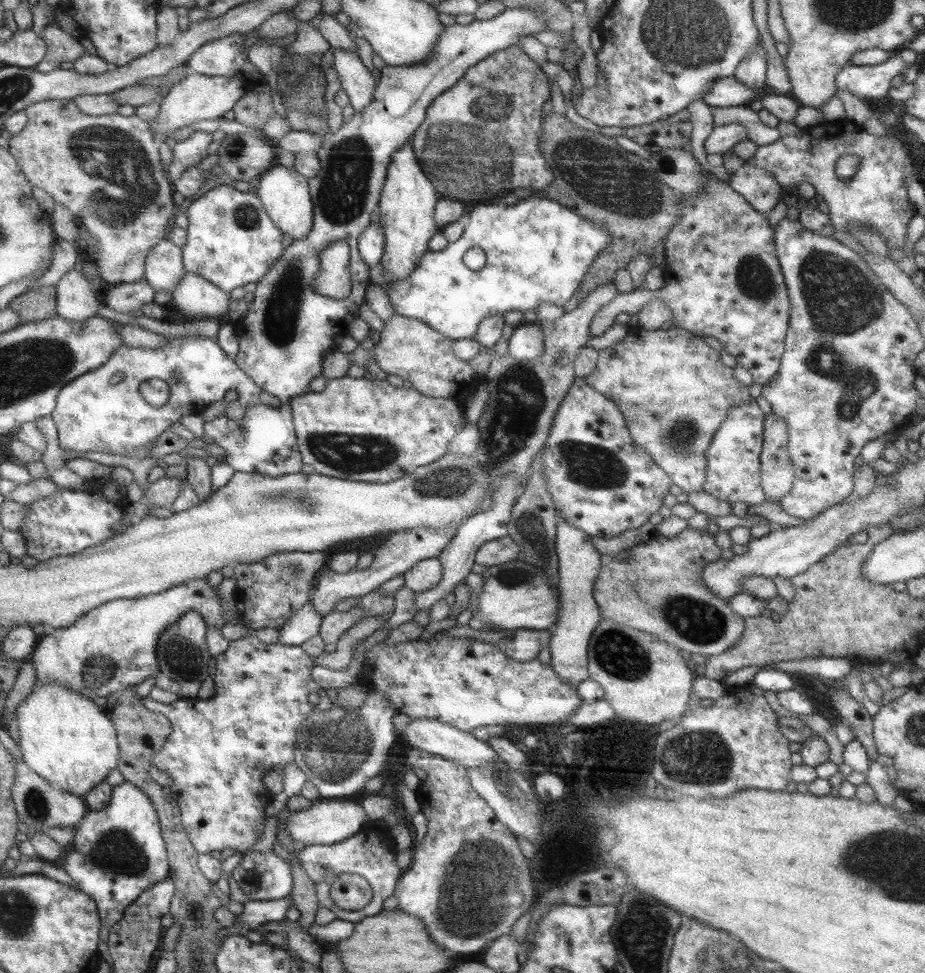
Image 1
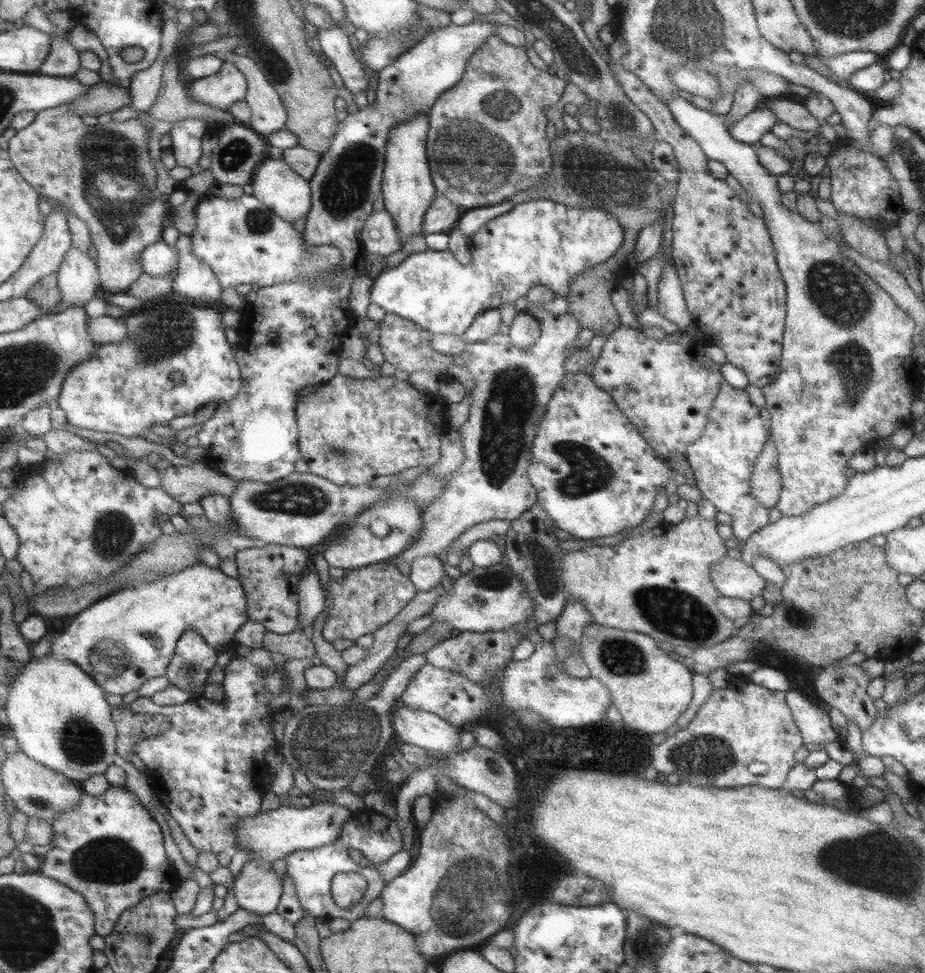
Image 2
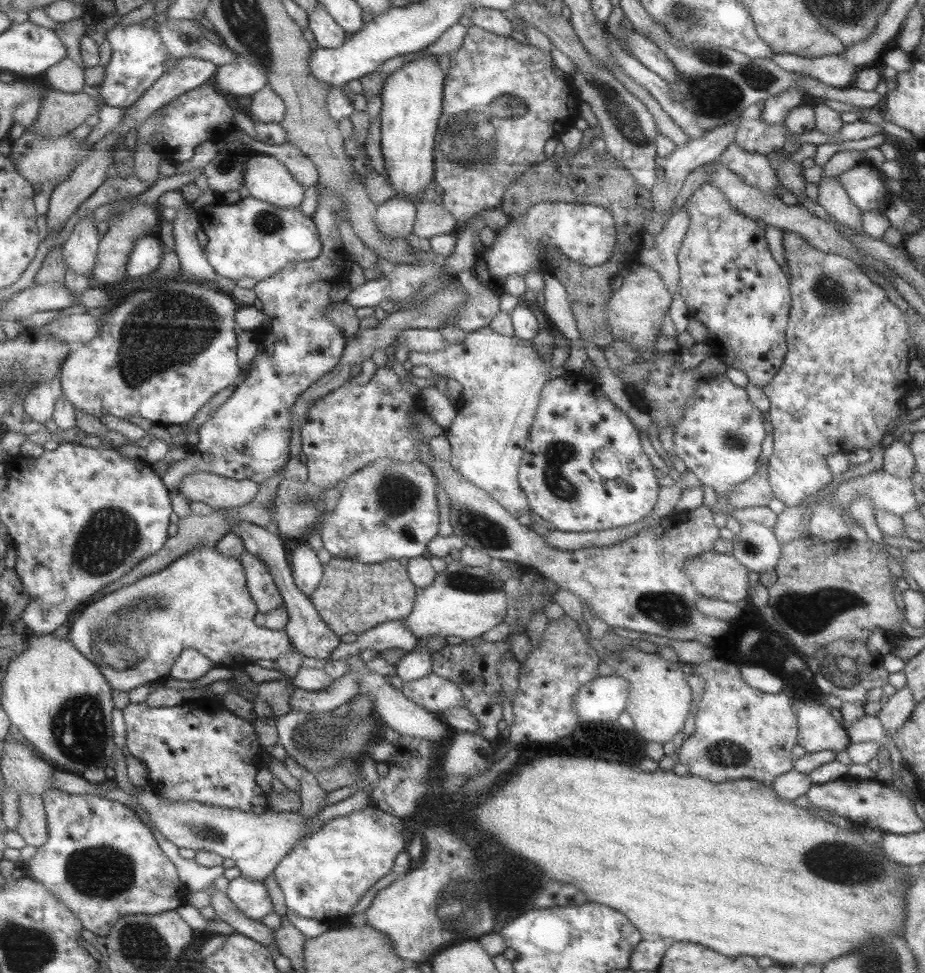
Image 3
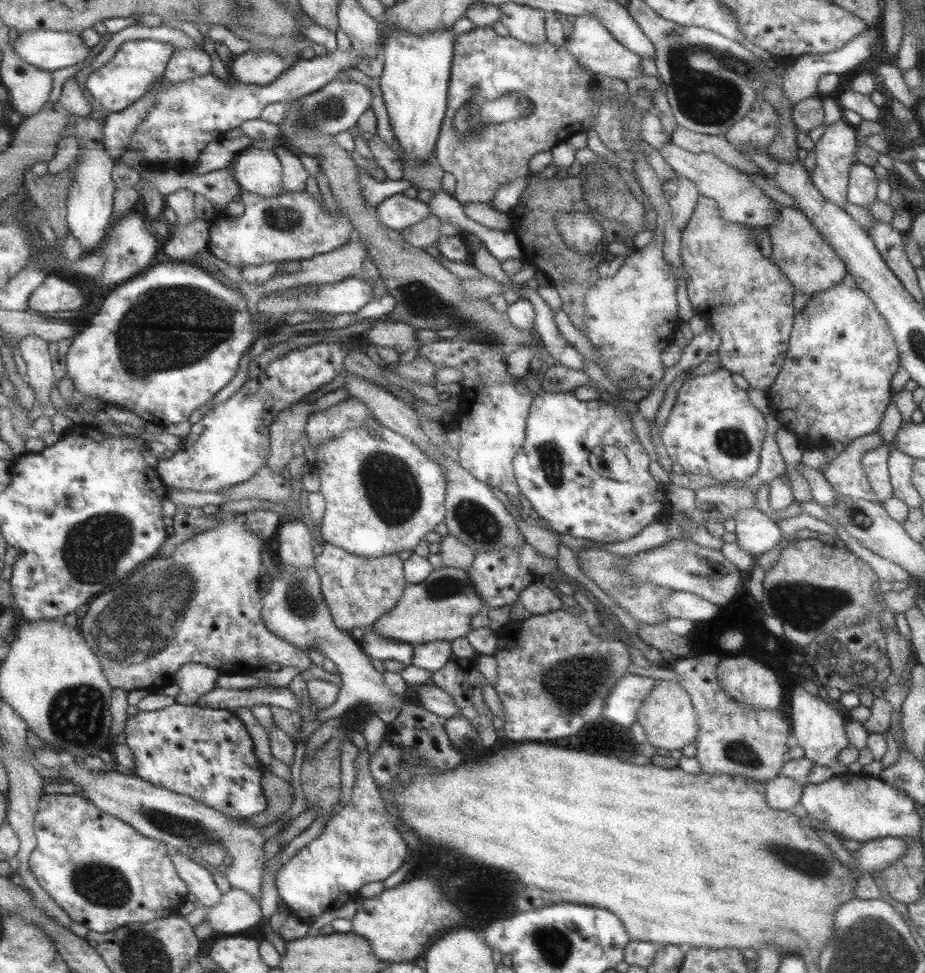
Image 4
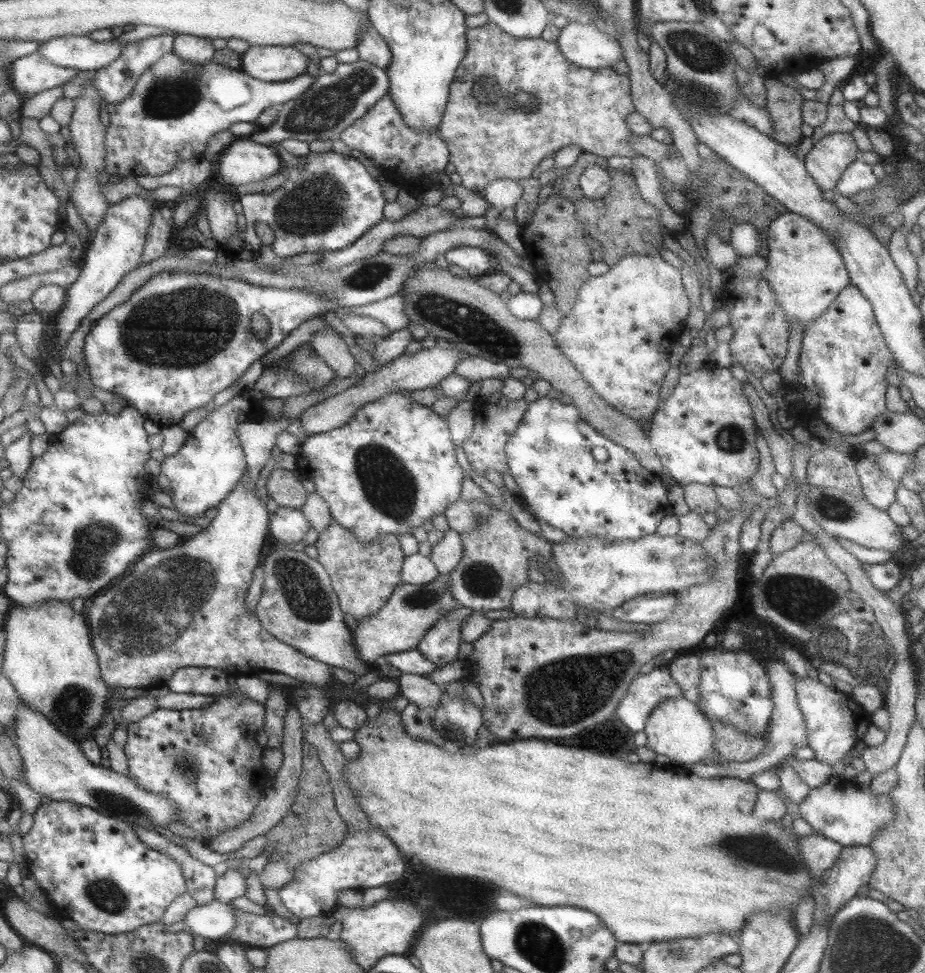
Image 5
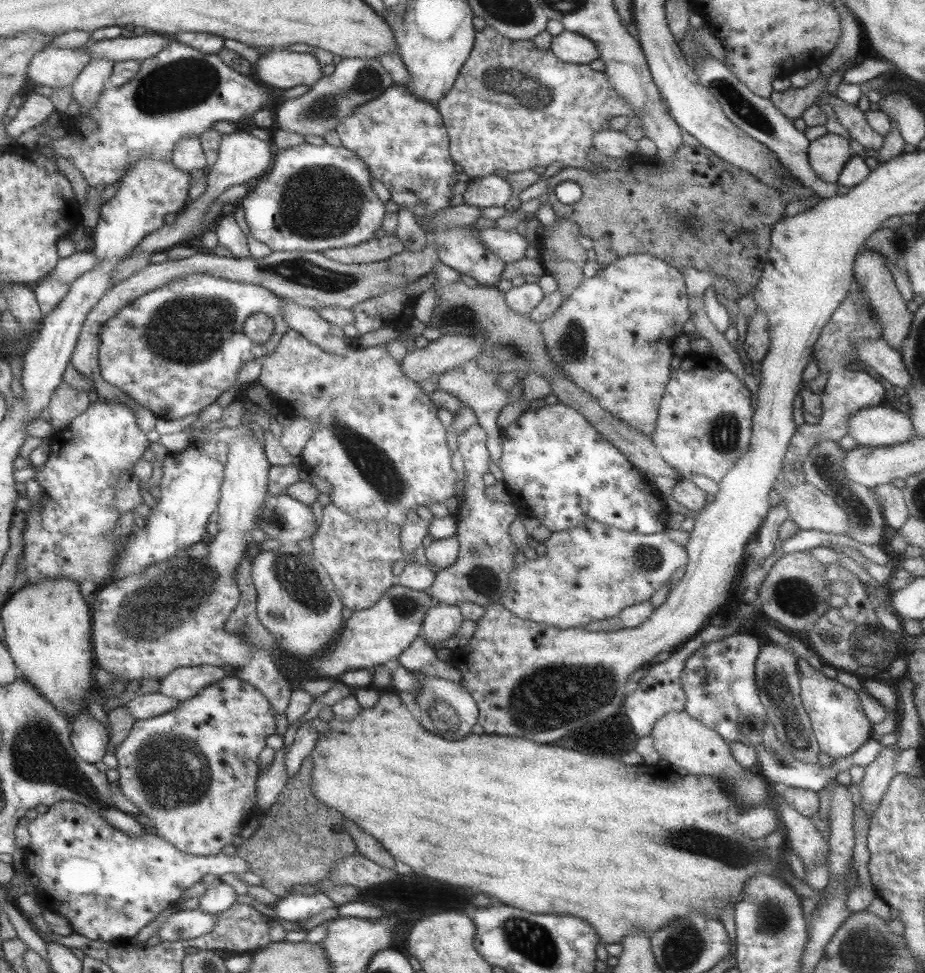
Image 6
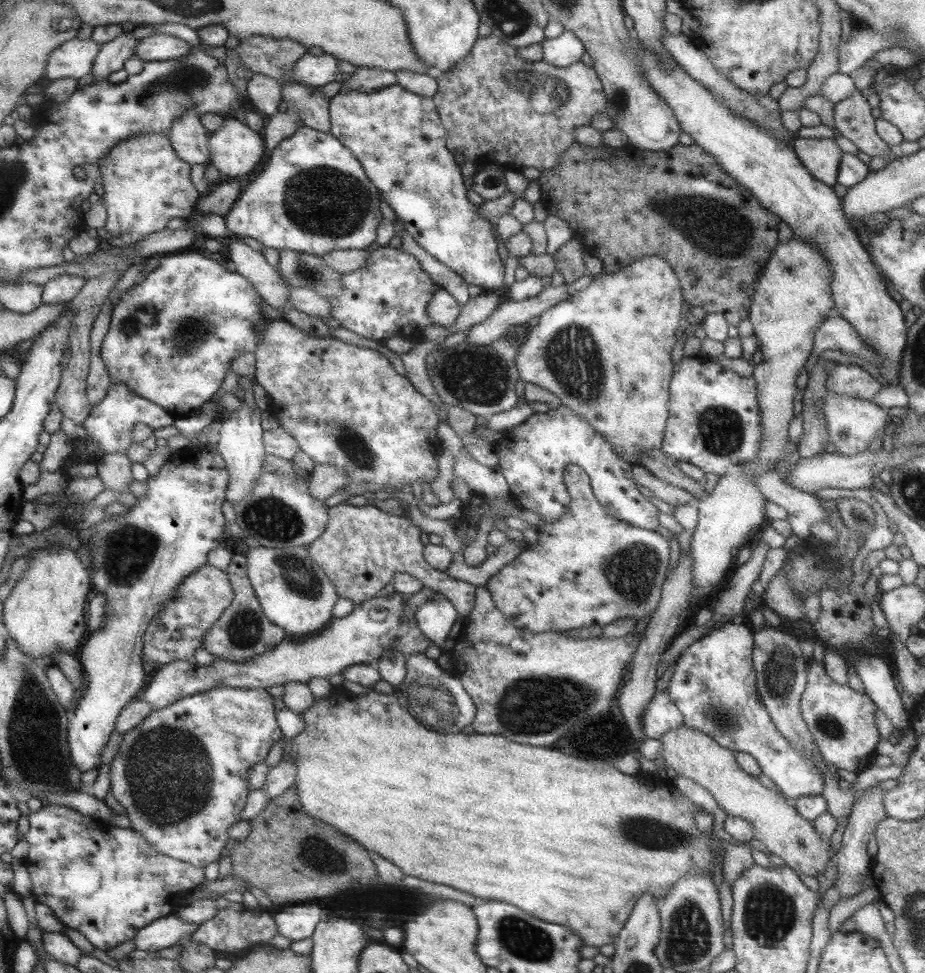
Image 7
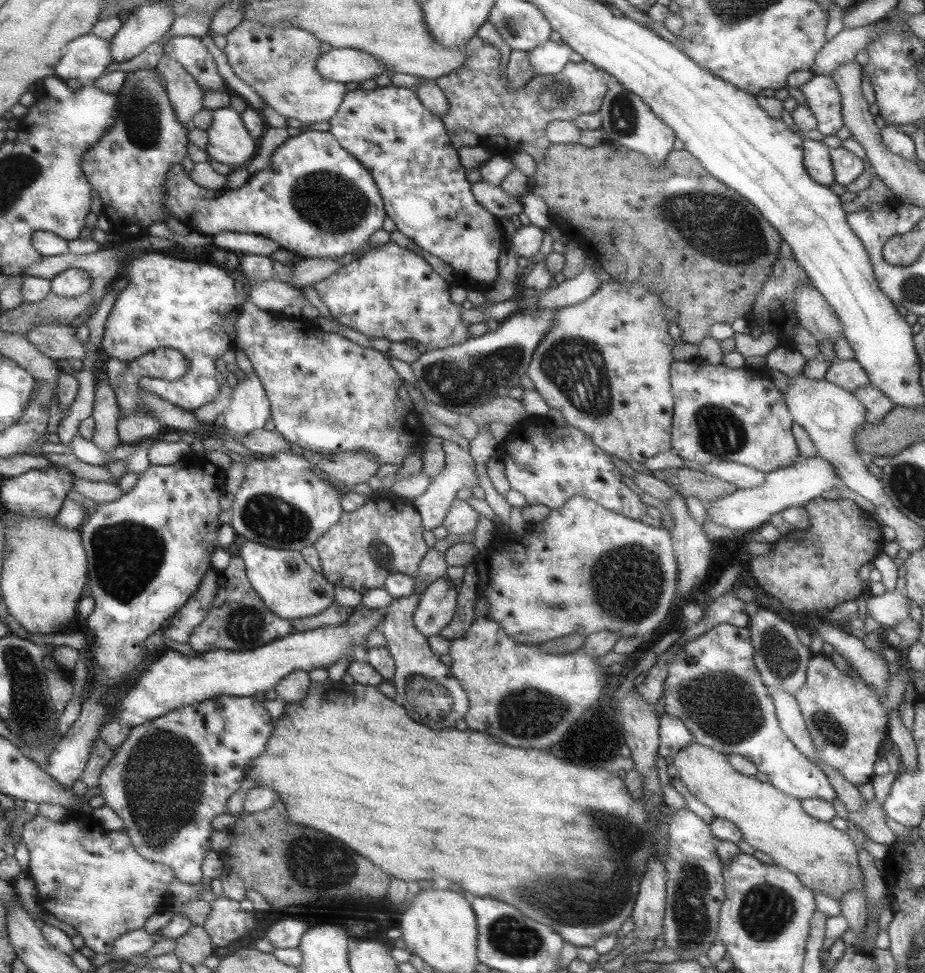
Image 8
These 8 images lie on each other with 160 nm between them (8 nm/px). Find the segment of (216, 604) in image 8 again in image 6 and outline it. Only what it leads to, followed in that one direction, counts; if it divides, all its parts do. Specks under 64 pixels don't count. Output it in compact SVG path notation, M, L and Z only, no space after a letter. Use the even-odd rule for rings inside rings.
M241 559L237 570L233 573L236 585L240 590L239 600L224 622L224 629L234 635L239 635L252 646L252 657L249 659L249 662L246 662L243 666L233 666L235 677L240 678L243 682L247 682L247 684L259 690L259 693L271 705L271 711L274 714L280 715L285 713L287 709L292 689L287 684L287 679L278 669L274 660L275 654L279 652L277 643L271 634L269 634L269 631L258 621L256 615L257 593L252 584L251 573L251 561Z

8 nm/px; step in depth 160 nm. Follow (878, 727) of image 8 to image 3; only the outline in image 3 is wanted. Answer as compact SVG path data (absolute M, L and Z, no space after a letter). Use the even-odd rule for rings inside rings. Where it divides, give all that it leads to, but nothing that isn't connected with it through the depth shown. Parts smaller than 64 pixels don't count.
M803 701L794 708L797 722L797 745L805 750L805 753L820 751L833 751L838 753L845 750L850 744L845 731L833 718L829 708L825 704L816 704L816 702Z

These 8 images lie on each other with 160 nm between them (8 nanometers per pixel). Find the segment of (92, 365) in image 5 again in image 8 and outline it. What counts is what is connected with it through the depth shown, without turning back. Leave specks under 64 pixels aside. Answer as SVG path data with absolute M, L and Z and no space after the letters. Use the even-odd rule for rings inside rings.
M157 251L126 259L121 276L127 278L127 284L116 295L104 322L102 355L119 361L133 361L159 348L177 350L187 359L186 373L172 381L141 377L138 388L189 411L217 400L215 361L233 348L235 325L242 311L233 276L208 258L179 260Z

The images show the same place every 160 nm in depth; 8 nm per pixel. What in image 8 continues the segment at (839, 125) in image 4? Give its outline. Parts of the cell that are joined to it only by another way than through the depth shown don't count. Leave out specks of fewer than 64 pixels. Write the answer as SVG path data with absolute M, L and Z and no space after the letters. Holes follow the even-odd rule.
M805 136L802 139L802 163L807 174L819 184L833 184L834 172L829 154L830 148L822 141L811 140Z

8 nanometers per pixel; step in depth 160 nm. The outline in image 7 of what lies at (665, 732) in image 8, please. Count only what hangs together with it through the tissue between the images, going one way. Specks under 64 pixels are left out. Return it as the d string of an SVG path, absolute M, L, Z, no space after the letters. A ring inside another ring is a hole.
M665 689L657 692L645 708L645 714L641 716L641 733L643 737L658 739L667 730L679 728L683 724L682 715L675 704L671 702Z

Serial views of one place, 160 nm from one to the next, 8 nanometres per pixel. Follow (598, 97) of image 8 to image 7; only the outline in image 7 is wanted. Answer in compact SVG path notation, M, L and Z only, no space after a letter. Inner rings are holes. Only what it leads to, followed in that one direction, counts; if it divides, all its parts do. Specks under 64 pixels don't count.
M493 35L477 37L477 40L475 40L471 50L467 53L467 56L464 56L461 61L456 62L455 66L451 67L451 70L443 73L436 73L435 80L437 83L437 90L432 96L432 101L437 109L442 126L445 127L447 132L445 135L446 147L452 153L459 150L461 156L464 156L464 158L470 158L471 160L477 161L481 160L481 158L487 158L487 160L493 160L493 162L497 162L497 164L514 170L519 170L521 167L535 167L540 171L549 170L560 163L561 153L575 142L575 127L589 125L594 114L603 113L607 104L607 99L603 92L601 81L598 79L592 66L588 67L581 63L580 60L569 66L562 67L553 66L543 60L528 63L526 60L518 57L516 49L517 48L514 46L501 42Z

